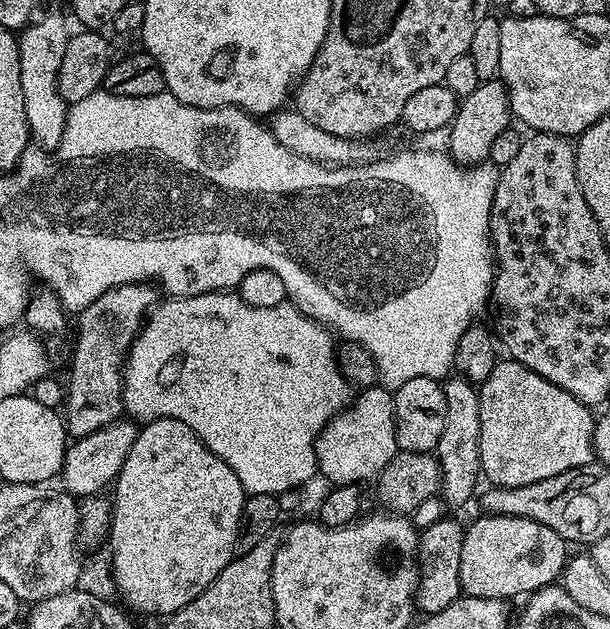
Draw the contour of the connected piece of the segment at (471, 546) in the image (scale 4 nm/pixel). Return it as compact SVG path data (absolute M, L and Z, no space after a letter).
M479 514L463 529L459 579L462 595L511 602L514 596L526 598L543 588L550 588L562 577L563 567L569 559L567 548L568 541L549 530L549 526L541 526L541 522Z

